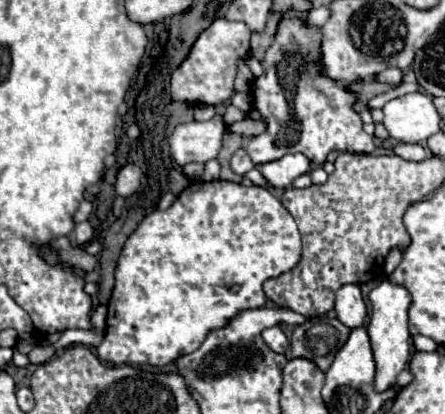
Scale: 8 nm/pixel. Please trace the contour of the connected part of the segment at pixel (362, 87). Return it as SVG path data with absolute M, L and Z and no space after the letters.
M358 81L358 83L350 83L350 85L346 85L348 89L352 89L352 91L356 91L356 93L360 93L360 99L358 99L358 111L362 111L362 109L366 109L366 105L368 105L368 101L372 99L372 97L376 97L376 95L382 95L382 93L386 93L386 91L390 91L390 89L396 89L398 85L388 85L388 83L380 83L380 81Z

